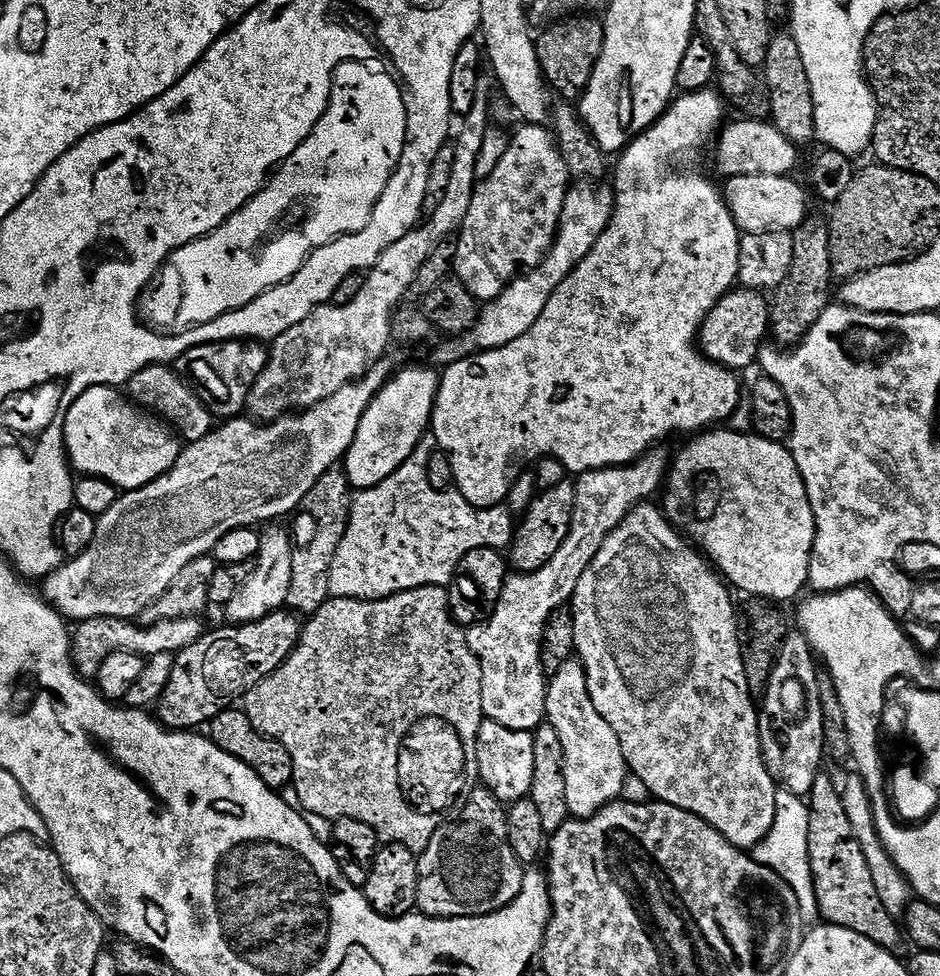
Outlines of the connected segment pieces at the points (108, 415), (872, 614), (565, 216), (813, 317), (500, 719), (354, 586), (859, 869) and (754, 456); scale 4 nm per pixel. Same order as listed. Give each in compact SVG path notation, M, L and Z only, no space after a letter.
M99 384L71 401L68 412L63 413L64 446L68 462L77 473L80 471L81 477L107 480L118 490L141 488L154 482L163 472L171 470L172 463L180 456L182 444L155 415L133 404L127 395L119 396L116 392L119 391L115 387Z
M863 587L846 588L842 592L809 595L809 600L801 606L799 631L808 639L808 645L813 653L822 661L823 667L833 676L834 686L837 687L835 699L840 702L844 711L844 728L848 731L848 744L852 747L852 756L856 760L864 759L858 768L859 775L863 776L869 785L876 786L881 783L878 776L880 769L876 757L876 731L870 726L864 726L860 732L860 723L870 722L875 717L876 695L872 692L872 684L884 684L886 679L886 665L888 665L888 652L905 652L903 627L899 628L897 618L873 601L876 596Z
M576 182L569 187L562 206L560 225L556 228L556 239L551 242L551 248L544 255L544 260L537 268L531 269L527 274L521 274L511 282L505 283L502 294L498 294L496 300L487 301L479 309L476 323L467 332L459 338L445 339L448 341L436 352L436 360L440 363L440 366L453 364L464 359L465 356L471 356L481 350L506 346L510 342L522 338L522 334L526 334L526 330L530 330L530 326L534 326L534 322L538 322L538 314L542 314L542 310L546 308L546 302L550 300L550 294L562 282L566 282L566 278L576 269L578 262L582 262L582 258L586 258L586 254L590 254L590 250L594 250L594 242L598 242L598 238L602 238L606 226L612 220L612 209L616 207L616 197L613 189L611 187L596 187L600 186L593 186L588 182Z
M814 214L809 215L804 223L791 233L791 237L794 242L794 260L790 262L790 272L786 274L786 282L782 282L782 286L778 286L770 296L770 336L780 346L795 346L799 344L805 334L820 321L825 310L830 307L828 295L831 292L833 295L834 292L832 259L828 249L827 223L823 219L819 220Z
M652 450L640 457L635 464L622 464L619 468L599 468L593 472L582 472L575 477L574 483L574 510L572 511L572 525L566 534L566 542L558 546L558 554L546 562L537 572L509 575L500 600L492 615L483 624L474 624L467 629L466 635L470 650L478 658L482 666L482 710L485 717L510 730L522 730L533 733L541 724L545 723L544 707L548 686L546 673L540 662L540 643L546 622L552 617L553 612L565 607L571 601L576 589L578 578L586 570L594 558L600 543L627 518L628 513L637 504L652 498L652 495L661 487L666 476L666 460L660 450Z
M421 442L390 478L351 497L348 524L328 568L328 591L332 596L381 600L427 584L446 586L452 580L448 572L416 572L416 552L424 552L424 540L432 544L432 532L424 532L424 524L420 524L424 508L432 516L432 500L436 500L428 492L430 484L424 484L429 451L429 445Z
M827 774L816 777L806 812L809 815L806 829L808 862L820 920L854 930L854 934L870 938L870 942L882 946L882 950L891 956L903 957L906 933L897 917L890 915L886 906L882 906L882 898L878 898L874 878L870 878L870 868L866 866L866 854L862 854L862 846L858 846L858 838L854 838L850 818L846 818L841 789Z
M708 430L695 435L676 456L673 464L671 461L666 481L664 484L664 504L662 511L667 516L673 527L680 529L687 537L692 538L693 543L700 545L699 549L707 556L707 559L715 566L715 569L725 578L725 581L733 588L738 588L746 593L746 596L766 599L770 602L782 602L796 597L802 588L808 584L809 562L812 557L813 539L816 537L816 523L813 518L813 508L809 504L809 496L806 494L805 483L802 482L801 471L794 461L791 449L781 441L766 439L759 434L751 434L748 437L740 432L732 430Z

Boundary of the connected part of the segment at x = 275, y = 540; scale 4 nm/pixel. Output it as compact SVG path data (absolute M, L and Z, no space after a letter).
M268 526L260 536L260 549L254 552L252 573L245 575L240 581L240 588L230 598L230 602L223 605L222 612L228 615L227 623L249 624L266 618L271 612L281 611L285 607L286 594L290 586L290 566L292 565L292 538L287 527Z

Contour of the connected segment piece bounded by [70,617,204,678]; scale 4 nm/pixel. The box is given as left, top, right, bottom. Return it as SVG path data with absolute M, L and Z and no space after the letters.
M94 618L79 621L70 638L73 663L81 675L94 678L102 662L114 652L132 652L138 656L151 658L160 653L175 654L201 639L204 626L195 618L163 619L148 627L135 621L116 618Z

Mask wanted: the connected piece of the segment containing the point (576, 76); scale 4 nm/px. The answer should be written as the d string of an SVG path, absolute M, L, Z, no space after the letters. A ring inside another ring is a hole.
M581 14L553 23L545 27L544 32L535 37L536 53L540 63L540 71L547 87L568 102L576 102L588 91L590 74L602 54L604 45L604 25L599 19L588 14Z

